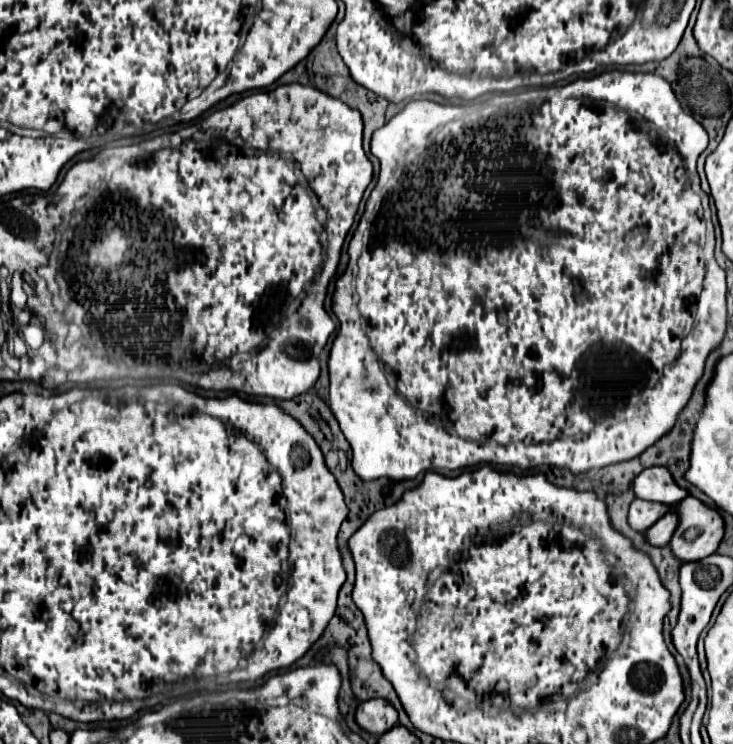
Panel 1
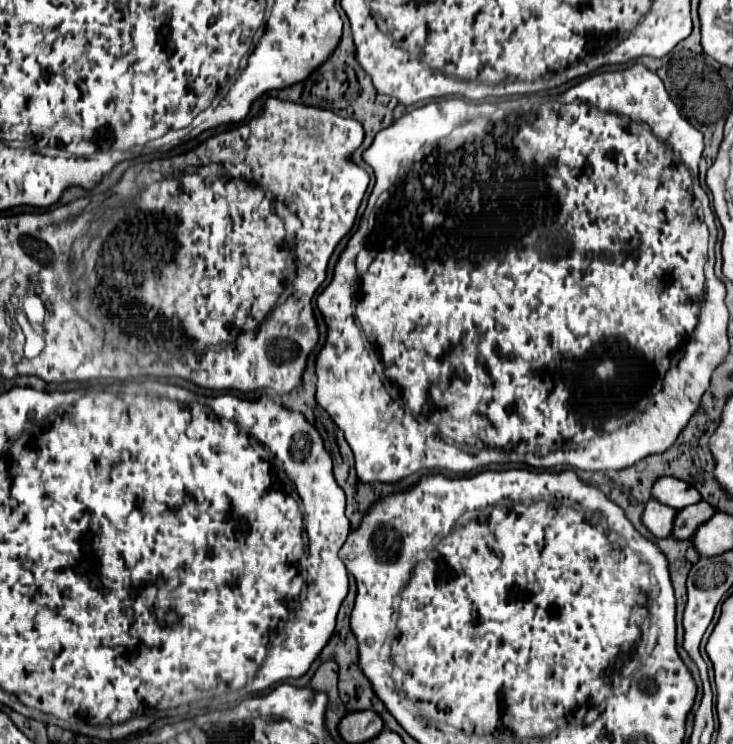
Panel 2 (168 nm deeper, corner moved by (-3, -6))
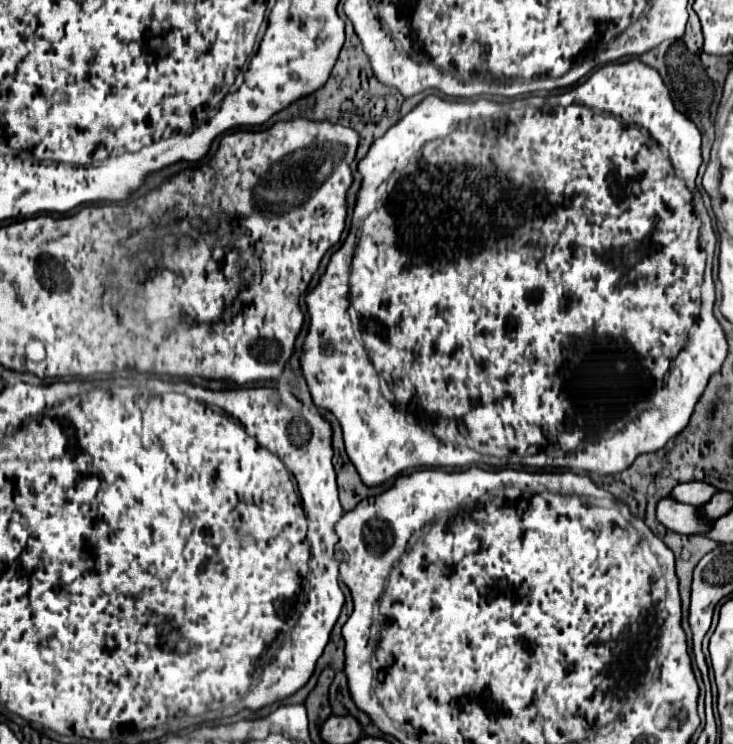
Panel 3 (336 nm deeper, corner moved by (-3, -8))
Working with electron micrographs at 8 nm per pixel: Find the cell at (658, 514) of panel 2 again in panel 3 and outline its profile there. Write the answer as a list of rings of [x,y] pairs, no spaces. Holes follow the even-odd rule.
[[[663,498],[657,504],[657,520],[671,532],[679,534],[705,534],[709,522],[697,516],[697,508],[689,504],[679,504],[673,498]]]

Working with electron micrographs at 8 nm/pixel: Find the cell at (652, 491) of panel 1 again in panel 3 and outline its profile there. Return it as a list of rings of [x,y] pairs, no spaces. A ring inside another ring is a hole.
[[[687,482],[687,484],[677,484],[671,490],[671,498],[679,500],[683,504],[691,504],[691,506],[703,506],[711,500],[711,496],[717,492],[717,488],[713,488],[711,484],[705,482]]]

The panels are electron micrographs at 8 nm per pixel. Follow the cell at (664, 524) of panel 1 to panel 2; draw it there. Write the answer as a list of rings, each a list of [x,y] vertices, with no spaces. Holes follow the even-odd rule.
[[[705,500],[697,502],[697,504],[693,504],[693,506],[683,508],[683,510],[677,514],[677,518],[675,518],[673,536],[675,536],[675,538],[689,540],[689,538],[695,534],[697,526],[701,526],[703,522],[707,522],[715,512],[717,512],[717,510],[715,510],[711,504],[707,504]]]

